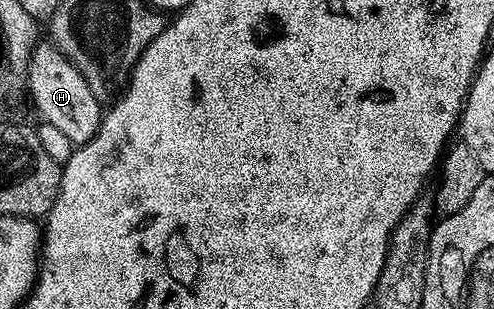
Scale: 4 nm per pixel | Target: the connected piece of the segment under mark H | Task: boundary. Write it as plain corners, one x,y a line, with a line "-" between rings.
48,40
38,41
27,71
29,94
33,97
33,106
37,109
41,122
55,124
55,128
61,129
73,141
74,147
82,146
87,140
91,140
91,136
95,136
95,132
99,132
103,104
97,99
95,92
87,88
87,80
83,80
79,68
75,68
75,64
71,64
71,60
63,56
57,46

